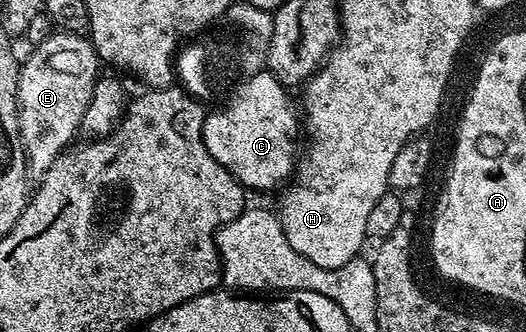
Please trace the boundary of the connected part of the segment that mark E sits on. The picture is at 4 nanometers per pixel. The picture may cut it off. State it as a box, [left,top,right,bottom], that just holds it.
[16,30,98,178]

